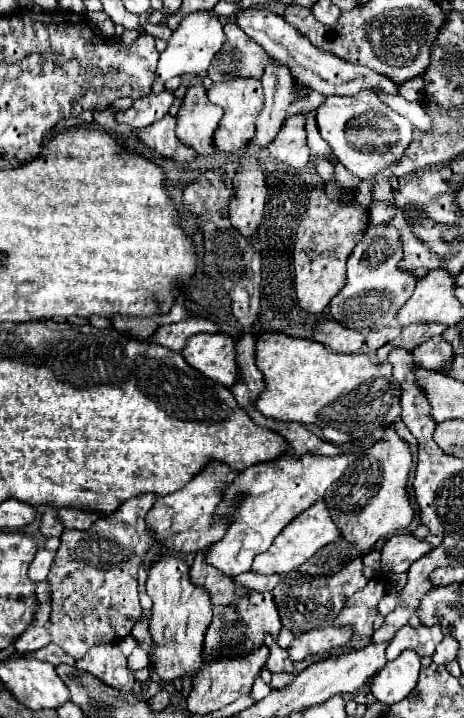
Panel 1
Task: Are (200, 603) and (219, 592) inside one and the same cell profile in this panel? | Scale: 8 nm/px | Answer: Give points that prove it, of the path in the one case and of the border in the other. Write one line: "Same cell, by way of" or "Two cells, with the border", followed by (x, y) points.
Two cells, with the border (189, 566), (190, 581), (196, 587), (203, 587), (210, 594), (212, 604), (213, 617), (204, 637), (203, 663)

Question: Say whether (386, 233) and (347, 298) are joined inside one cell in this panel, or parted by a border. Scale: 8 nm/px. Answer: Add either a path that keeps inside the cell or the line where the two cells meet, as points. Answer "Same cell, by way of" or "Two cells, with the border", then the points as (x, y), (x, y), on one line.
Same cell, by way of (398, 255), (369, 279)

